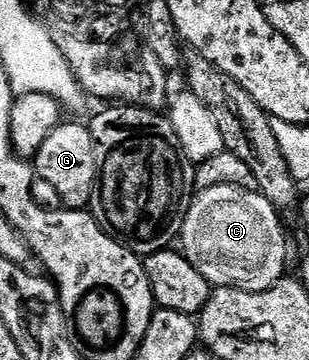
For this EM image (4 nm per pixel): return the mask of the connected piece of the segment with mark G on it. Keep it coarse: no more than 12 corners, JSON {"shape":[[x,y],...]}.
{"shape":[[84,123],[57,125],[34,173],[70,209],[87,210],[96,144]]}

